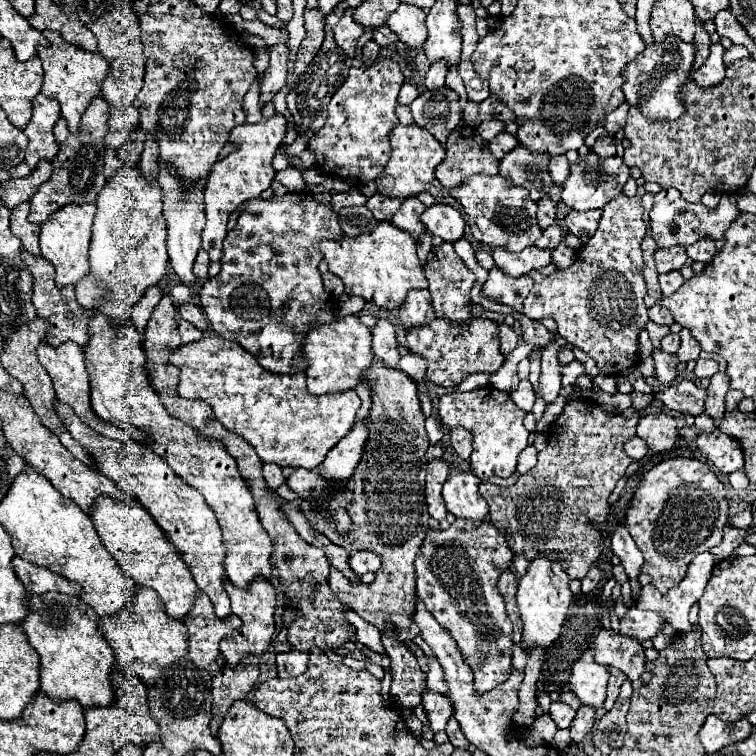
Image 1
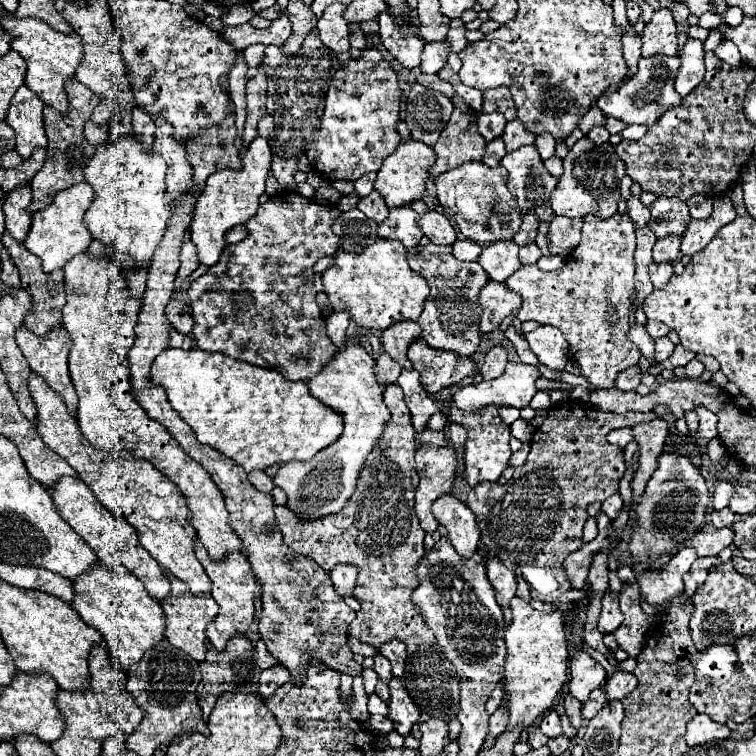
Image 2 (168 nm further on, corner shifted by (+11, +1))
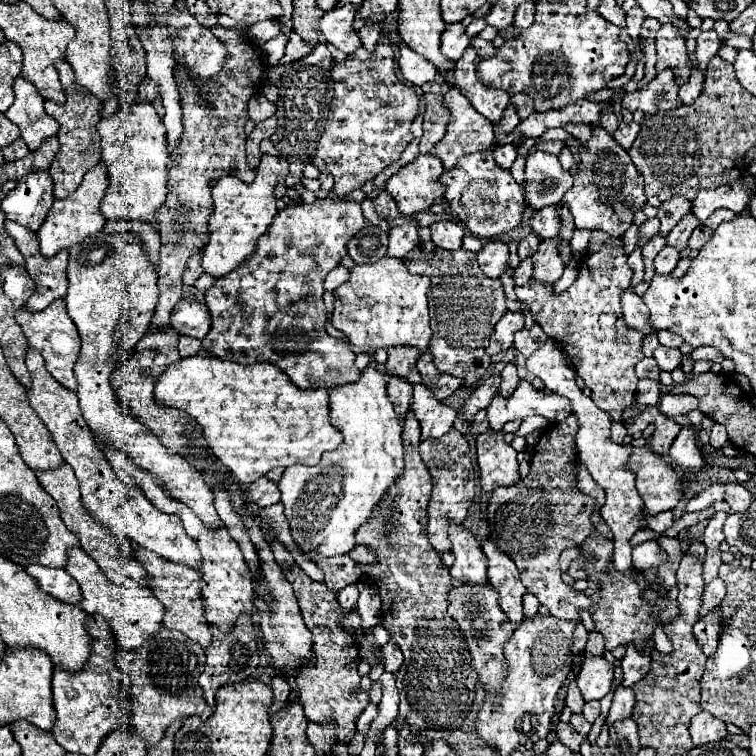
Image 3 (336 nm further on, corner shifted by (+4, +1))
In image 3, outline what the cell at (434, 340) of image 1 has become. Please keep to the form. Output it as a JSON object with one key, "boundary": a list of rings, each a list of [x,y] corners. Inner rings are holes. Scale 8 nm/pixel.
{"boundary":[[[422,354],[418,358],[418,364],[416,364],[420,376],[422,376],[422,384],[426,388],[430,388],[436,396],[436,400],[444,400],[448,398],[456,388],[460,388],[462,380],[460,378],[454,378],[454,376],[448,376],[448,374],[440,374],[432,362],[432,356],[430,354]]]}

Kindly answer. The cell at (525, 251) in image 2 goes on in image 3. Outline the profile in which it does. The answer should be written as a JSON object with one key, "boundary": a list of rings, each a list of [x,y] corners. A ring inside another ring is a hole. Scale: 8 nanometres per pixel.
{"boundary":[[[526,258],[514,270],[514,286],[524,286],[530,282],[530,278],[532,278],[532,260]]]}

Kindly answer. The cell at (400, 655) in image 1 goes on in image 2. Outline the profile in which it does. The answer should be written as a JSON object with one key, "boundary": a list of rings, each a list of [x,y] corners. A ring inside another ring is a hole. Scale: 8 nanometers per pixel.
{"boundary":[[[391,678],[389,680],[389,690],[391,690],[391,698],[389,698],[389,718],[395,724],[395,730],[401,736],[407,736],[411,732],[411,726],[419,720],[421,710],[417,708],[415,700],[405,692],[405,688],[401,688],[401,680],[399,678]]]}

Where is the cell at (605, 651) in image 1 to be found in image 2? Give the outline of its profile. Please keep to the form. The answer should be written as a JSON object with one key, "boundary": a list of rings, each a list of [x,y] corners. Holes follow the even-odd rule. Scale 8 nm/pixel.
{"boundary":[[[617,664],[613,674],[607,678],[605,682],[605,690],[609,694],[609,700],[621,700],[623,696],[627,696],[633,688],[637,686],[637,678],[633,672],[625,672],[621,670],[621,666]]]}

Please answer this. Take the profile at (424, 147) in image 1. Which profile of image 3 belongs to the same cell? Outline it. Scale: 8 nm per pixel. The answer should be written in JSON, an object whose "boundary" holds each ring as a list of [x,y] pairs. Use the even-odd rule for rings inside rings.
{"boundary":[[[420,154],[414,162],[406,164],[404,168],[400,168],[388,182],[386,182],[386,192],[394,198],[398,210],[406,216],[414,216],[416,212],[428,210],[436,198],[440,198],[446,188],[440,184],[440,174],[444,172],[440,158],[432,156],[432,154]]]}

